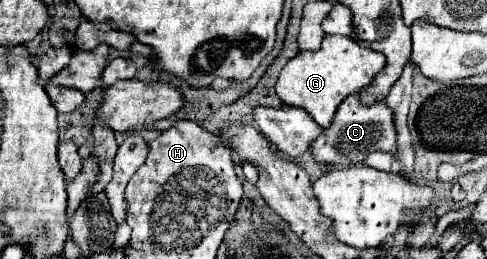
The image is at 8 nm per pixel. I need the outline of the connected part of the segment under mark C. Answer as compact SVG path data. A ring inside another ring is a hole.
M357 93L349 95L337 109L329 129L323 129L323 133L311 143L311 155L317 163L323 163L327 167L347 167L347 165L359 165L365 155L373 151L387 151L395 153L395 127L391 109L385 103L373 103L363 105L357 97Z

